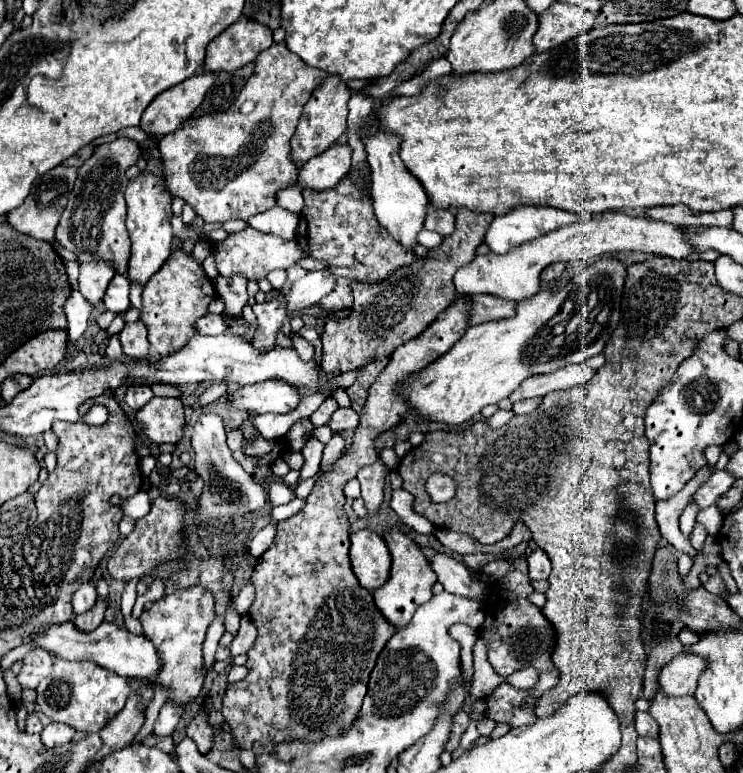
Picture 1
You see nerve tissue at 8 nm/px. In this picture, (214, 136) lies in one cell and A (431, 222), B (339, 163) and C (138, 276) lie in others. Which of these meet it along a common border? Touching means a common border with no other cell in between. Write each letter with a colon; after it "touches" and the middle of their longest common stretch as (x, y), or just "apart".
A: apart
B: touches (297, 175)
C: touches (167, 186)

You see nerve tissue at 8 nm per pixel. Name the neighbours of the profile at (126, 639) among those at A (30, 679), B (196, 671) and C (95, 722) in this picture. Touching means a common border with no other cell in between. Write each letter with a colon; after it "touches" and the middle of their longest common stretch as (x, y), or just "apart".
A: touches (45, 651)
B: touches (157, 654)
C: touches (95, 663)

